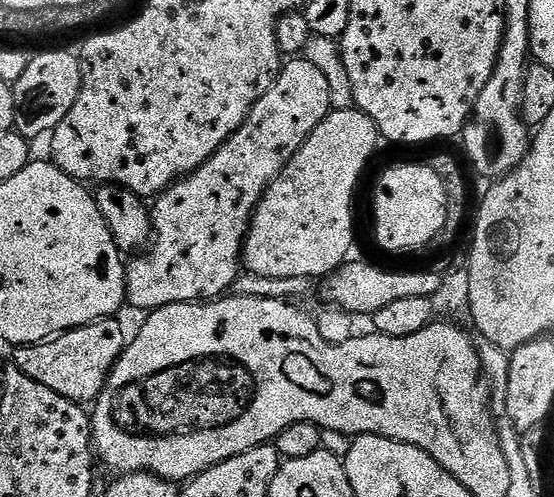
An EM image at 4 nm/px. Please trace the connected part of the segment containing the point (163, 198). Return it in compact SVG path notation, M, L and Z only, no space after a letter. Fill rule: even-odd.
M304 59L286 60L282 64L281 74L275 79L273 86L255 103L255 107L249 112L247 119L239 127L239 131L232 133L227 139L227 143L223 143L223 147L219 147L219 151L215 151L215 155L211 155L211 159L207 159L207 163L203 163L194 173L190 173L189 176L183 177L180 181L170 185L164 193L160 194L152 202L153 236L151 238L151 248L144 255L134 256L137 258L128 262L125 270L126 302L130 306L133 304L137 309L152 311L162 309L168 305L178 305L179 303L204 303L210 299L216 299L228 294L232 290L229 288L236 283L237 276L243 273L245 236L249 233L249 225L253 222L253 213L257 210L258 203L263 199L265 192L269 190L269 184L285 170L286 163L297 154L299 147L303 147L303 143L309 138L311 131L315 131L315 127L319 127L319 123L323 123L323 119L330 111L331 102L329 100L329 88L327 87L327 75L323 75L323 71L319 71L319 67L315 67L315 63L310 61Z

